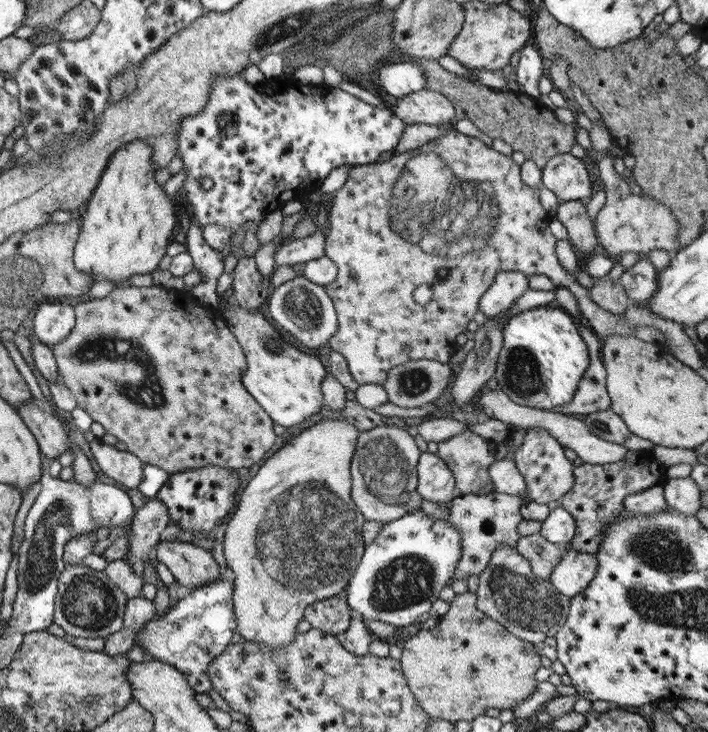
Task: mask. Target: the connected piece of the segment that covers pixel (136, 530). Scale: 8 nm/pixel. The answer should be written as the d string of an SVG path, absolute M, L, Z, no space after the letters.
M153 497L137 512L129 529L128 564L135 574L144 578L144 562L153 557L154 549L160 541L160 534L170 522L166 502Z

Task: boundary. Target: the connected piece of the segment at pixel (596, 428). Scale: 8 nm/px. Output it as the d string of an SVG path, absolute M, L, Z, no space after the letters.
M611 409L586 415L581 419L590 433L596 435L596 437L606 440L606 442L626 446L631 452L653 450L655 446L649 440L638 438L638 436L632 434L622 418L619 418L618 414L615 414Z

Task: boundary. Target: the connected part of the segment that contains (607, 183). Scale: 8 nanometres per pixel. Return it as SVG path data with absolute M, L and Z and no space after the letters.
M611 152L602 159L598 159L600 178L604 184L606 204L598 211L595 224L595 235L603 245L607 255L626 255L633 253L637 256L647 256L652 250L666 250L672 253L679 248L679 220L675 214L655 198L644 194L632 193L629 184L621 179L621 175L614 169L614 158Z

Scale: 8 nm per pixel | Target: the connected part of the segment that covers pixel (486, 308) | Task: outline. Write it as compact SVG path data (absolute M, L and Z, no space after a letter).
M501 272L495 276L494 282L482 295L479 302L479 310L489 318L493 318L500 312L509 308L513 302L526 292L528 275L523 272Z

